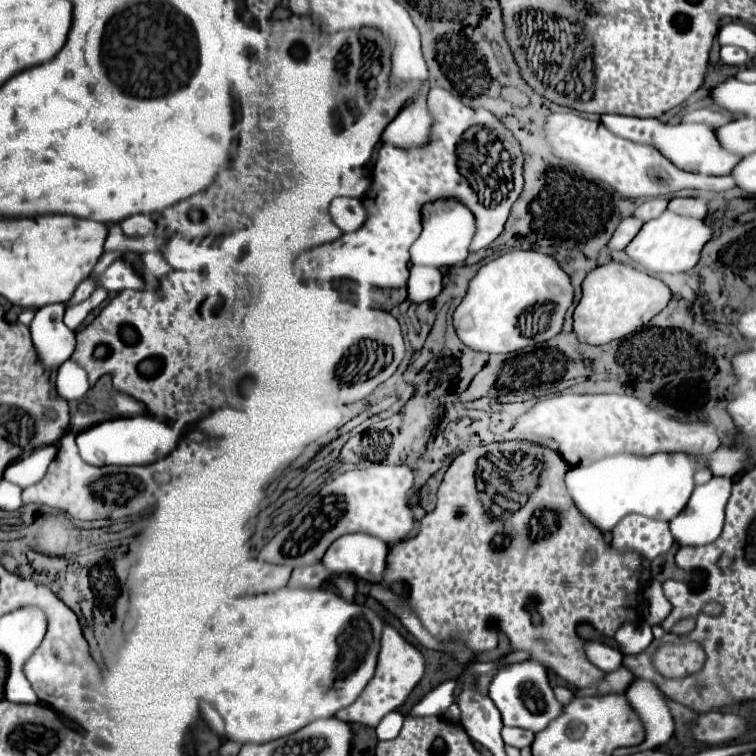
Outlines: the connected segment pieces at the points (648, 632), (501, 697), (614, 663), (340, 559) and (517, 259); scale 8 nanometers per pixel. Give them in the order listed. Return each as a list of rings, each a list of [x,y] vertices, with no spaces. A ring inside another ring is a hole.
[[[626,623],[624,627],[618,629],[616,637],[618,641],[618,647],[624,655],[638,655],[642,649],[646,651],[646,647],[652,643],[652,629],[642,623],[642,627],[638,625],[632,625],[632,623]]]
[[[518,661],[504,665],[488,685],[488,697],[494,701],[502,715],[502,723],[508,727],[530,729],[534,733],[542,731],[552,719],[556,719],[562,711],[562,705],[554,699],[552,687],[548,683],[546,667],[538,661]]]
[[[586,641],[584,651],[586,651],[588,661],[596,665],[598,669],[602,669],[604,673],[616,671],[622,665],[624,655],[618,649],[612,649],[610,645],[604,645],[600,641]]]
[[[350,533],[330,545],[322,563],[334,573],[348,573],[368,583],[380,583],[388,551],[388,543],[378,537],[368,533]]]
[[[510,251],[486,265],[482,265],[476,277],[470,281],[468,293],[454,311],[454,327],[462,343],[466,343],[474,351],[486,353],[512,353],[532,345],[530,337],[520,333],[520,315],[536,305],[544,303],[552,307],[550,329],[546,329],[546,337],[562,331],[562,323],[566,311],[574,301],[574,287],[570,283],[568,273],[558,265],[558,261],[550,255],[538,251]]]

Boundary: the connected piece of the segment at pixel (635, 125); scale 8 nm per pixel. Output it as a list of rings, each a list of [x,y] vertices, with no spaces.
[[[602,115],[602,123],[614,133],[624,139],[636,141],[636,143],[648,143],[658,149],[680,169],[694,171],[694,173],[708,173],[708,175],[730,175],[732,169],[740,163],[740,155],[734,155],[726,151],[718,137],[714,127],[704,123],[678,123],[678,125],[666,125],[658,119],[636,119],[636,117],[624,117],[624,115]]]

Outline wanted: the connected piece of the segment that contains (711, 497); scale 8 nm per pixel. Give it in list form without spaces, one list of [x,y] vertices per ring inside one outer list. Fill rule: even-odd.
[[[712,477],[706,485],[698,485],[694,489],[686,509],[670,521],[670,533],[680,547],[708,545],[720,537],[724,525],[724,507],[730,497],[730,489],[732,489],[732,481],[728,477]]]

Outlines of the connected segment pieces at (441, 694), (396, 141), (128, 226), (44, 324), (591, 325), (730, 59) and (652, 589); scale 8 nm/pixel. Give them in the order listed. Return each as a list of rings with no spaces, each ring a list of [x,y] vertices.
[[[444,681],[436,689],[432,689],[420,703],[416,703],[410,711],[410,717],[428,717],[442,715],[454,703],[454,681]]]
[[[426,95],[418,97],[416,101],[408,103],[398,117],[386,127],[382,135],[384,145],[392,145],[398,149],[412,149],[414,145],[428,145],[430,133],[432,133],[434,117],[428,111]]]
[[[132,215],[120,223],[126,237],[148,237],[156,231],[156,221],[150,215]]]
[[[60,303],[42,307],[36,311],[36,315],[30,323],[34,347],[46,369],[62,365],[66,359],[70,359],[70,355],[76,347],[74,331],[70,331],[62,323],[64,309],[66,307]]]
[[[626,263],[596,267],[586,275],[582,291],[582,301],[574,311],[574,333],[582,343],[588,345],[606,345],[634,333],[638,327],[646,325],[654,315],[658,315],[672,299],[666,283]]]
[[[732,45],[722,47],[722,49],[720,49],[720,57],[722,57],[722,61],[724,61],[726,65],[744,65],[744,63],[748,61],[748,53],[746,53],[744,49],[732,47]]]
[[[652,579],[648,583],[648,587],[644,591],[644,599],[648,603],[648,607],[646,607],[646,621],[648,621],[648,625],[650,627],[660,625],[670,615],[670,611],[672,611],[672,605],[668,603],[668,599],[662,593],[660,581]]]

